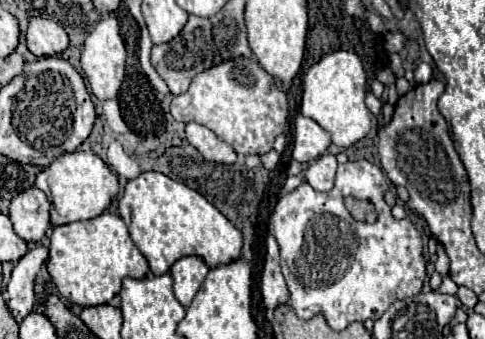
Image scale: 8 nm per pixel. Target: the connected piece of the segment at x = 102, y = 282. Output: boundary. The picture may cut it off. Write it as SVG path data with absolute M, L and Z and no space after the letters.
M103 213L89 221L77 221L53 227L47 271L59 293L73 305L95 307L109 303L119 293L125 277L143 279L149 275L149 263L133 243L123 219Z

